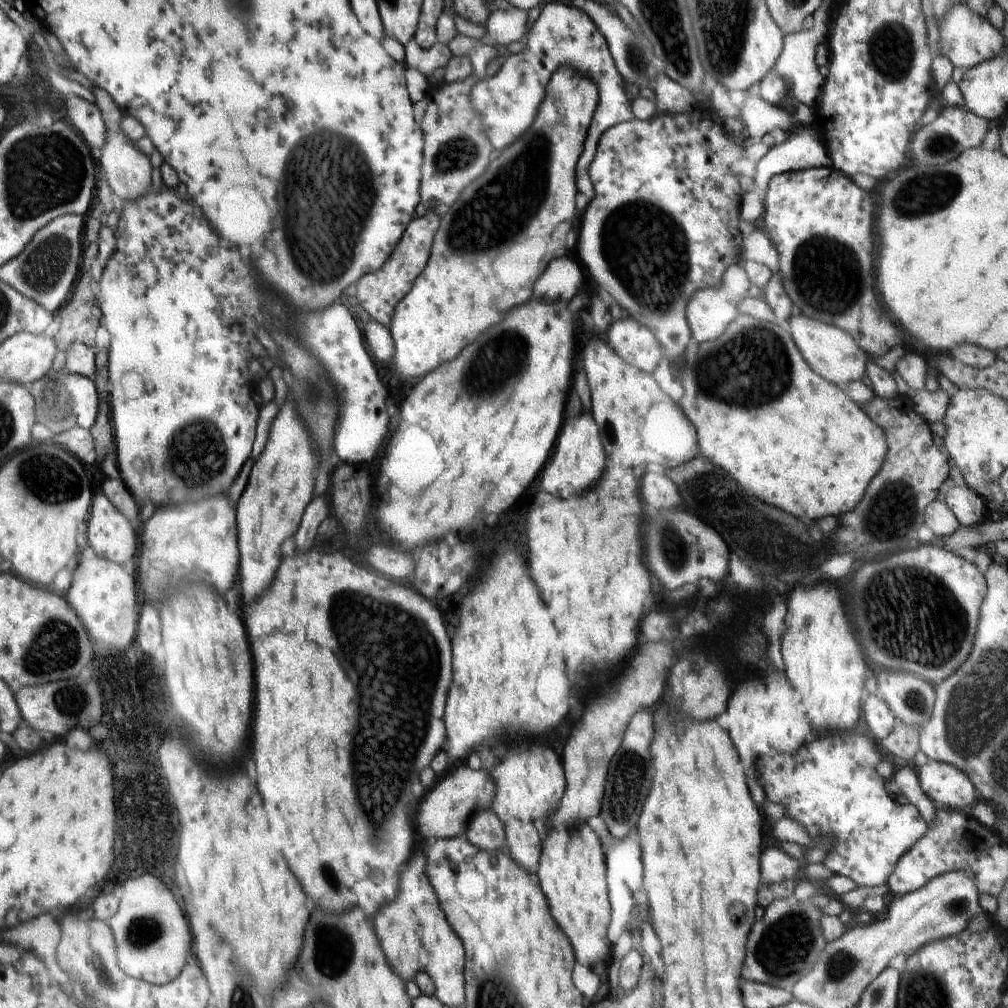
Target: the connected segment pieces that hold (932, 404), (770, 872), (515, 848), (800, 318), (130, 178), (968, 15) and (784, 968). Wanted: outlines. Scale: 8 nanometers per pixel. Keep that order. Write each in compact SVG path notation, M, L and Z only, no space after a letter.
M924 386L917 390L910 401L915 412L929 425L932 422L943 422L951 396L952 394L941 388L932 392Z
M778 847L762 852L760 860L761 880L768 884L781 883L786 879L799 879L800 863L782 852Z
M510 820L505 826L506 847L505 850L512 854L520 866L526 870L534 870L540 860L540 846L542 840L538 838L538 832L532 822L520 822L520 820Z
M800 313L790 315L786 322L786 328L792 334L792 338L794 338L800 354L808 362L808 366L824 380L830 380L834 384L840 384L840 382L846 384L850 380L861 379L866 374L866 363L872 360L872 356L862 350L852 335L846 333L845 330L808 318Z
M94 88L93 98L96 98L96 105L103 114L106 127L106 142L99 151L98 158L101 168L106 172L106 178L115 200L118 204L124 204L126 201L137 199L142 195L145 196L152 180L150 157L136 149L132 141L129 141L120 129L120 120L124 116L124 112L114 102L110 102L110 96L107 92L104 92L101 88Z
M966 5L953 6L945 14L938 27L940 54L947 56L954 67L958 66L964 71L984 61L999 57L1005 51L1004 38L1000 31L996 30L988 19L983 19L975 12L968 10Z
M774 899L764 909L762 918L755 919L750 928L750 934L746 940L746 956L744 956L744 964L742 964L740 972L742 972L744 980L770 984L770 986L791 992L794 983L812 970L820 951L825 949L827 942L822 936L819 923L822 913L811 902L803 903L795 899Z

